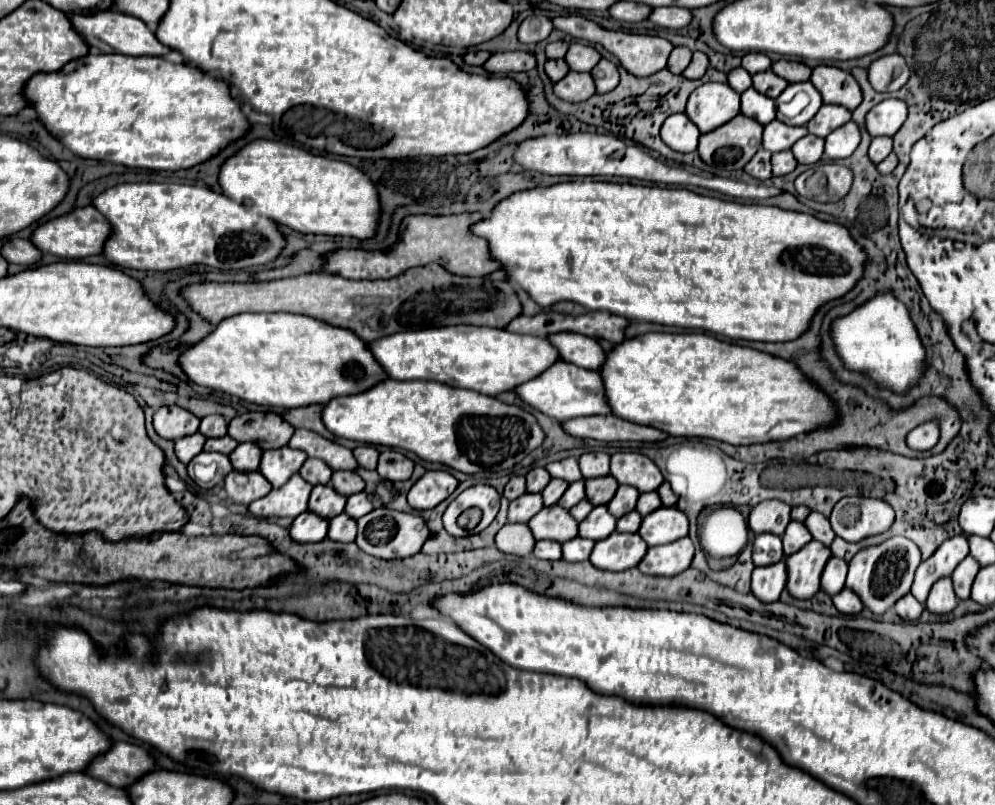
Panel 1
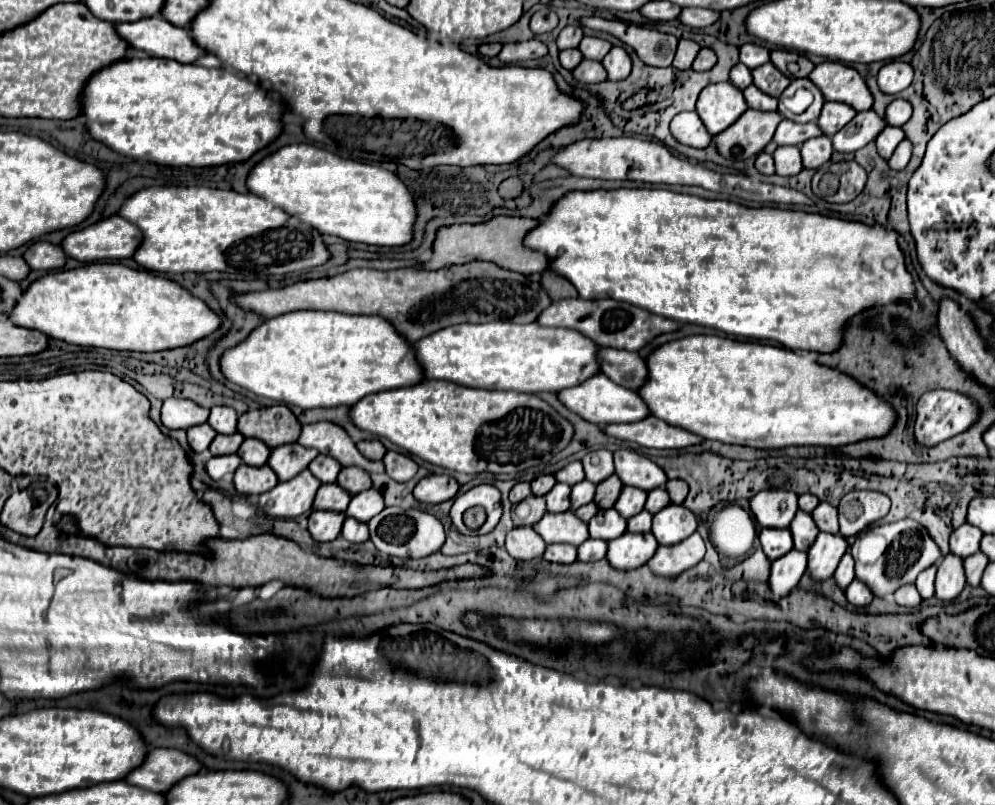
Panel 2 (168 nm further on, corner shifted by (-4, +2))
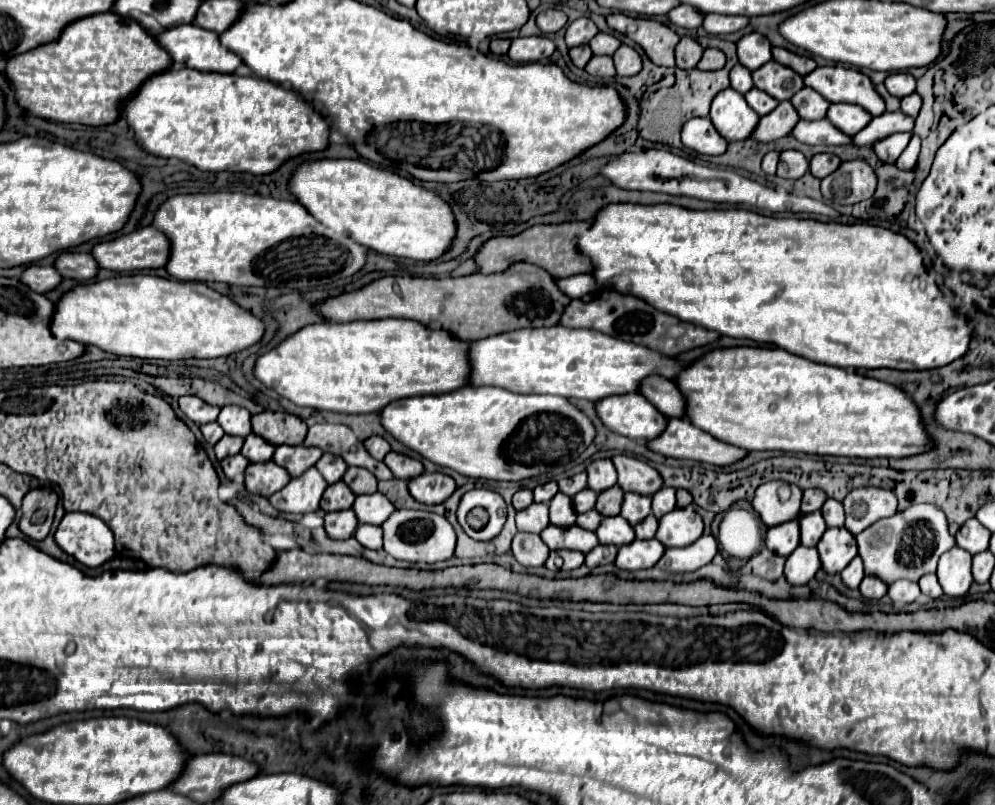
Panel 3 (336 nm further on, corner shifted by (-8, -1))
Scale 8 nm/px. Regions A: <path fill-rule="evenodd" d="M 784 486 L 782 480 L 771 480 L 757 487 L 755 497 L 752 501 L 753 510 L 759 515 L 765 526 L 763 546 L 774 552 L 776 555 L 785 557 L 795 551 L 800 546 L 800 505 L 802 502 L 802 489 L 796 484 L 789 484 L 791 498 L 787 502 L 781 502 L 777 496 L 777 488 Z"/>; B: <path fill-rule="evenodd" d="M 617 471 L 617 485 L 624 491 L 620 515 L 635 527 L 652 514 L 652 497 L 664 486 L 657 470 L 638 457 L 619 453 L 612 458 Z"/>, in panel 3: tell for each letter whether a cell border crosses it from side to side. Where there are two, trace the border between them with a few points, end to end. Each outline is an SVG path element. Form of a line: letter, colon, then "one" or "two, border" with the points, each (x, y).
A: two, border (799, 517), (794, 517), (765, 528)
B: two, border (624, 493), (631, 491), (651, 497)

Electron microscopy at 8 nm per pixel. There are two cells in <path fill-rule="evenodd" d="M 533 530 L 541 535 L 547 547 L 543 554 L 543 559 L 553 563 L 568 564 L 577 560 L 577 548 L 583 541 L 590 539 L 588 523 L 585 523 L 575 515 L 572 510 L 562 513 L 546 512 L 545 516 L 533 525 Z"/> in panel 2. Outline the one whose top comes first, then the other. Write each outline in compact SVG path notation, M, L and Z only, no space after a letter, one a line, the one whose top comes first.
M572 510L562 513L546 512L545 516L533 525L533 530L541 535L545 543L567 543L578 547L590 539L588 523L575 515Z
M567 543L547 544L543 559L553 563L568 564L577 560L577 548Z

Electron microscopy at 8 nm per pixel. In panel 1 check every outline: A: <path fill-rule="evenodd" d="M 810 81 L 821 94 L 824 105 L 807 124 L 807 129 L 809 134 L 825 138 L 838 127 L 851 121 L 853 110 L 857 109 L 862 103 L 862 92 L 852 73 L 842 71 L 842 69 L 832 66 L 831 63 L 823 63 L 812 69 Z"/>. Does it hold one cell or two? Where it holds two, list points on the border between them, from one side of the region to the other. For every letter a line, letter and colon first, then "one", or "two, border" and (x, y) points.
A: two, border (824, 104), (840, 104), (851, 112)

